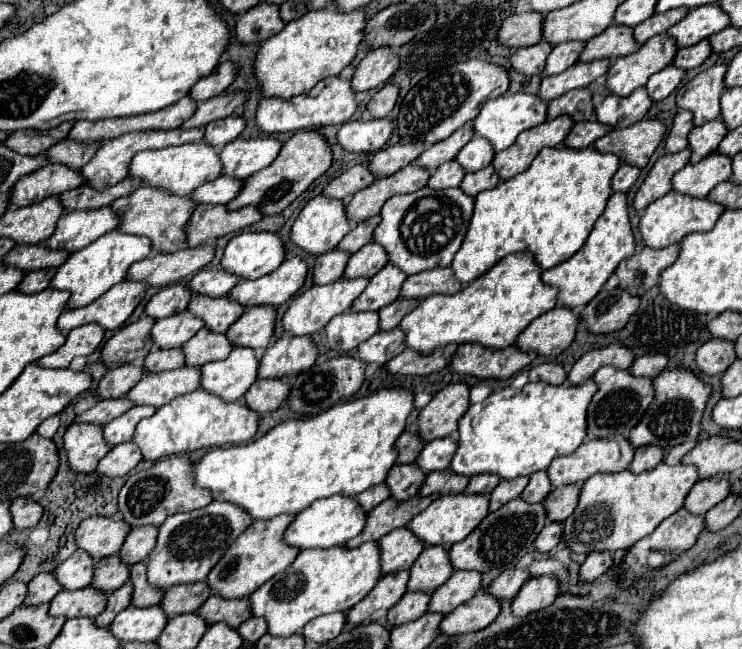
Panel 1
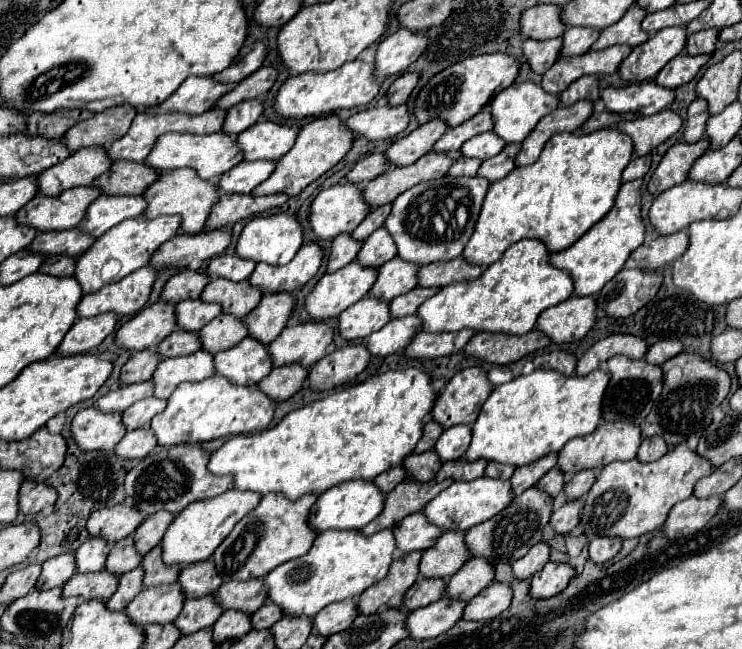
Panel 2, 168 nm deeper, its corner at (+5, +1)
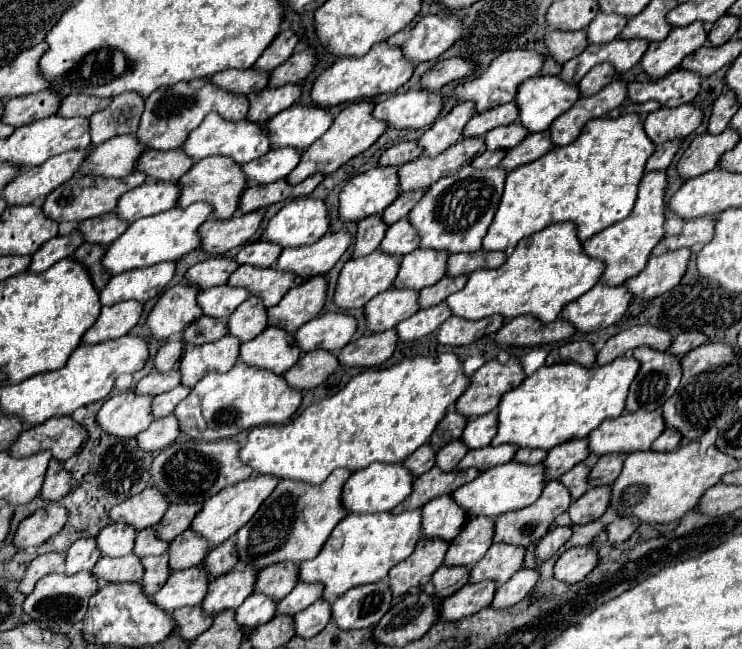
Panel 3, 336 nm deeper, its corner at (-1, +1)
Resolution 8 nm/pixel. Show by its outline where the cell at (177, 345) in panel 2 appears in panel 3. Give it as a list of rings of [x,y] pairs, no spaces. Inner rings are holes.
[[[202,315],[198,321],[194,321],[184,331],[184,341],[190,347],[196,347],[196,345],[204,345],[204,343],[210,343],[210,341],[218,341],[226,333],[228,333],[228,323],[224,319]]]

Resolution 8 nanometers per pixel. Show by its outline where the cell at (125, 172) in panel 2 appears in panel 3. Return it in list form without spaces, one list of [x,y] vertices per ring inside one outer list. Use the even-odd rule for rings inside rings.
[[[184,149],[180,151],[144,151],[138,159],[136,171],[146,173],[148,177],[160,179],[160,181],[178,181],[180,175],[184,175],[194,161],[184,155]]]

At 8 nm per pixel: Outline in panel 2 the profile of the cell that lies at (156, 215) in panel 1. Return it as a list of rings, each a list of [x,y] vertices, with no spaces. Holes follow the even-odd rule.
[[[174,169],[174,171],[162,173],[142,193],[142,197],[148,203],[148,207],[144,211],[146,219],[156,219],[156,217],[162,217],[162,215],[180,215],[182,217],[180,233],[192,235],[192,233],[200,233],[202,231],[204,221],[206,221],[206,217],[210,213],[210,207],[218,199],[218,191],[216,191],[216,185],[212,185],[210,181],[198,179],[198,175],[192,169]]]

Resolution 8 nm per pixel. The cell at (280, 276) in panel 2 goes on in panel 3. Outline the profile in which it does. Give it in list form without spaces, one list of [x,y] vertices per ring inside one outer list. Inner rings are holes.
[[[348,231],[328,233],[308,247],[298,247],[298,249],[288,247],[288,251],[282,251],[274,267],[282,271],[288,269],[296,273],[298,279],[326,275],[350,245],[352,245],[352,235]]]

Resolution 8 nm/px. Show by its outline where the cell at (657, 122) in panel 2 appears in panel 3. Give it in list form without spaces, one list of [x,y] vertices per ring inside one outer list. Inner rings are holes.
[[[692,103],[680,105],[676,109],[662,107],[646,117],[644,129],[646,129],[646,135],[656,145],[660,145],[672,139],[684,139],[702,123],[702,119],[704,119],[702,109],[698,109]]]

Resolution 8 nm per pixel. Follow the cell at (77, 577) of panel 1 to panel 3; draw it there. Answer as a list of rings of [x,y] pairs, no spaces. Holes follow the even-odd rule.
[[[110,523],[96,537],[100,553],[108,557],[122,557],[132,553],[134,539],[136,539],[136,529],[126,523]]]

